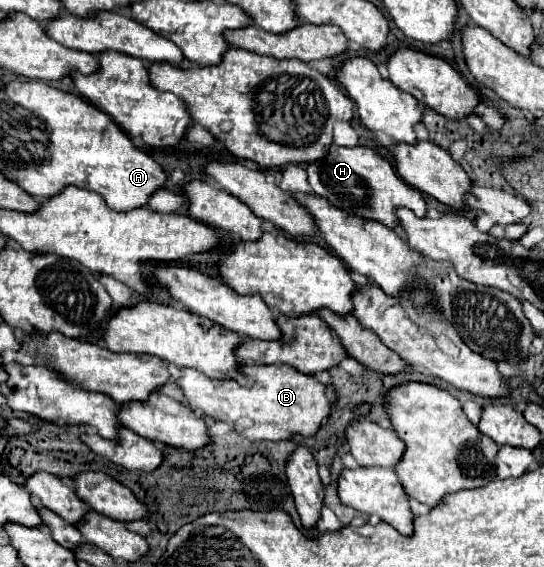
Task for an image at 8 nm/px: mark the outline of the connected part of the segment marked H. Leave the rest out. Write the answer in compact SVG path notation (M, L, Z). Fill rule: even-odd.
M331 145L325 159L313 161L307 165L307 175L309 175L309 185L313 187L315 195L325 197L333 207L337 207L337 209L347 207L343 211L353 213L361 219L379 221L391 229L395 229L399 225L397 215L395 215L395 209L399 209L399 207L407 207L419 217L425 217L425 213L427 213L423 195L417 189L413 189L411 185L407 185L395 173L393 165L371 147L357 145L357 147L347 149L347 147ZM357 201L365 201L365 203L359 207Z

